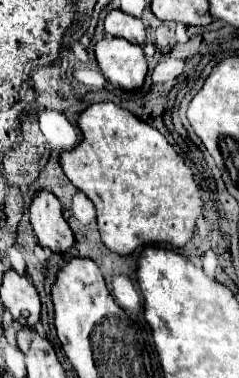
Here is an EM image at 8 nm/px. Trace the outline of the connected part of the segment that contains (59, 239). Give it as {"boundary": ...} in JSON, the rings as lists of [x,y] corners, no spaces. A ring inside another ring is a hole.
{"boundary":[[[36,191],[36,195],[32,197],[32,205],[30,205],[30,223],[34,227],[34,233],[38,237],[38,243],[42,247],[50,247],[52,251],[70,251],[70,247],[74,245],[74,235],[62,215],[62,207],[60,207],[60,201],[54,193],[50,191]]]}

